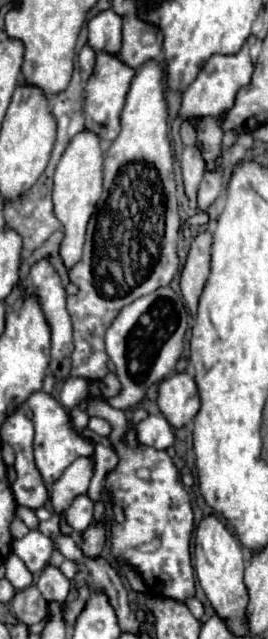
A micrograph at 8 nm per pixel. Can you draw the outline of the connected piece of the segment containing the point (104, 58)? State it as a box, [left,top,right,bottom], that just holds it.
[83,52,135,140]

